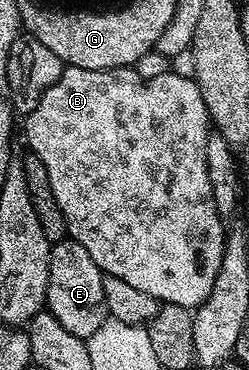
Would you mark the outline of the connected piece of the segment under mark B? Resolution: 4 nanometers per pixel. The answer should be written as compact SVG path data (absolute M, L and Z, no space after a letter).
M65 67L59 81L55 81L55 85L51 85L38 97L37 102L32 104L28 112L30 115L25 119L25 139L29 142L28 150L37 155L39 161L43 161L43 165L47 165L47 177L51 177L55 201L59 201L59 209L63 209L63 217L67 221L68 238L83 245L83 249L91 253L91 261L95 261L95 265L99 265L99 269L105 275L114 275L119 277L119 281L127 281L131 289L140 289L142 293L155 297L158 304L170 303L196 309L207 301L212 285L215 284L220 262L223 261L227 227L223 222L223 216L217 211L207 173L205 146L211 134L207 105L203 101L203 93L199 93L196 79L185 75L170 73L144 79L139 77L139 73L133 67L116 67L102 71Z

